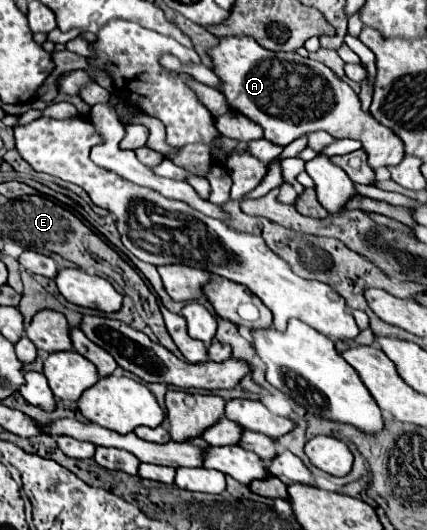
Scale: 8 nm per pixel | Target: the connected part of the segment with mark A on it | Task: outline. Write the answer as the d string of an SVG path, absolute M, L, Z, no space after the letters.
M222 37L216 47L208 49L208 57L212 59L212 71L220 79L218 89L230 109L258 123L264 139L286 147L302 135L326 131L336 139L360 139L372 169L392 167L404 159L404 143L394 131L356 107L358 103L350 103L354 109L344 105L350 95L338 97L338 89L348 89L350 85L338 79L324 63L304 59L298 53L266 51L252 37Z

